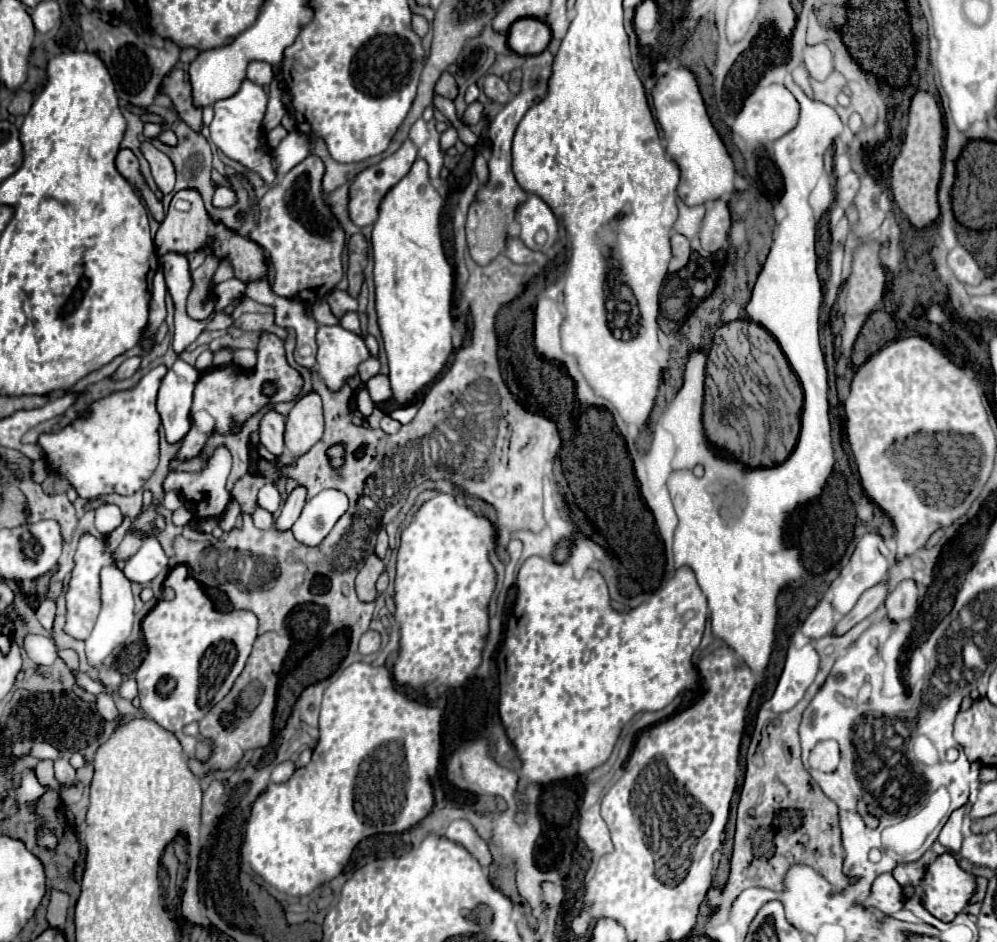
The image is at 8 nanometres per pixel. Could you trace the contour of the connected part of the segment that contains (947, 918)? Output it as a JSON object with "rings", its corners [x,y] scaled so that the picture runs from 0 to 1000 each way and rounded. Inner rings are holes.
{"rings":[[[949,904],[949,907],[943,907],[935,917],[929,919],[929,930],[923,936],[923,945],[919,941],[907,941],[905,949],[907,949],[907,955],[911,955],[915,951],[921,951],[925,955],[927,964],[935,972],[939,972],[945,979],[955,979],[971,962],[977,947],[979,947],[979,932],[975,928],[967,926],[961,919],[959,911],[953,904]]]}

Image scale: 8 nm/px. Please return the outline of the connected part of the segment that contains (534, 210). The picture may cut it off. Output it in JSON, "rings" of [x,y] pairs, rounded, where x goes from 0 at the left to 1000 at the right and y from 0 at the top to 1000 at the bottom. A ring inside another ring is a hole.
{"rings":[[[536,206],[520,221],[518,236],[522,238],[522,255],[532,265],[550,265],[560,255],[560,234],[558,234],[558,229],[554,227],[552,219]],[[540,244],[548,244],[548,248],[550,248],[550,255],[544,261],[538,259],[538,255],[536,255]]]}

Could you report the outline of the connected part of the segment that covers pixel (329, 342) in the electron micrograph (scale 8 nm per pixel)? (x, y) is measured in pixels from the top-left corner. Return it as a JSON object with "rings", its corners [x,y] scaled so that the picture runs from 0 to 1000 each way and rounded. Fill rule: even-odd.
{"rings":[[[321,346],[317,363],[317,393],[333,416],[339,416],[353,399],[357,399],[359,389],[371,378],[365,361],[343,346]]]}

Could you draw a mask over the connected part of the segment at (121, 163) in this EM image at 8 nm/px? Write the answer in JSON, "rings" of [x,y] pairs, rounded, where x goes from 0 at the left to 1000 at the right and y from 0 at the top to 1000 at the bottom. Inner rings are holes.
{"rings":[[[120,157],[118,159],[116,178],[130,195],[134,195],[134,197],[142,197],[144,195],[144,191],[140,187],[140,180],[138,180],[138,170],[136,170],[132,159],[128,159],[128,157]]]}

